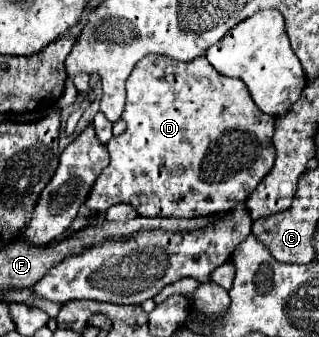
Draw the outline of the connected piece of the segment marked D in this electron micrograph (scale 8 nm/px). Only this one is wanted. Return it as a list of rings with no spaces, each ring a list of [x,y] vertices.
[[[146,55],[142,61],[136,63],[134,71],[130,73],[130,77],[126,81],[126,109],[124,109],[122,119],[126,121],[128,127],[120,137],[110,139],[108,145],[106,145],[106,149],[110,153],[110,165],[96,179],[96,183],[94,183],[92,191],[90,191],[90,197],[86,199],[88,209],[104,211],[104,209],[108,209],[108,207],[112,207],[116,203],[126,203],[126,205],[132,205],[138,211],[140,217],[174,217],[174,219],[184,217],[184,219],[192,219],[192,217],[218,215],[218,213],[230,211],[236,203],[246,203],[250,193],[258,187],[258,183],[274,167],[274,159],[276,159],[276,151],[274,151],[274,143],[272,143],[274,117],[262,113],[256,107],[256,103],[248,95],[246,85],[240,79],[220,75],[214,67],[210,67],[206,57],[198,57],[198,59],[192,59],[192,61],[174,61],[174,59],[164,57],[164,55]]]

